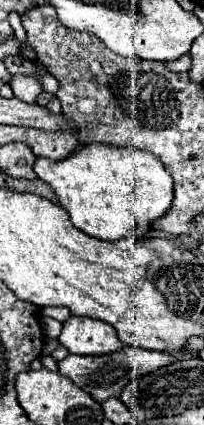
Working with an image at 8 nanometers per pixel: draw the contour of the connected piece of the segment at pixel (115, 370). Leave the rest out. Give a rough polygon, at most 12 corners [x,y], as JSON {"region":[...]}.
{"region":[[123,348],[101,358],[69,354],[59,374],[99,404],[175,358]]}

